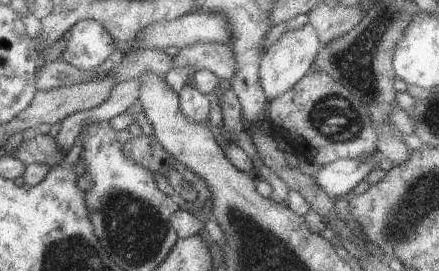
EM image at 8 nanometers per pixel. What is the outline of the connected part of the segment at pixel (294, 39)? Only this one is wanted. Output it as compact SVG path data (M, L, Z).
M306 24L301 29L294 29L284 33L274 45L265 50L260 61L258 77L260 87L269 101L275 99L290 89L313 67L313 62L322 45L316 35L316 29L311 24Z

